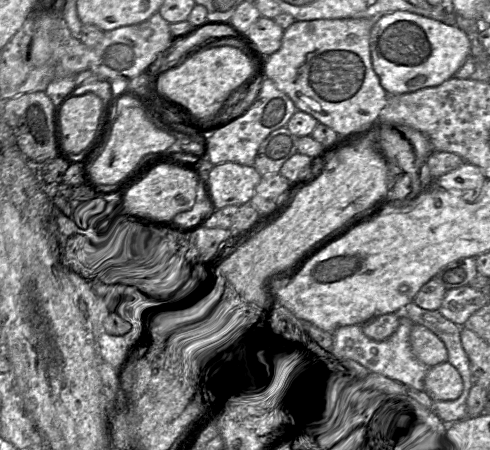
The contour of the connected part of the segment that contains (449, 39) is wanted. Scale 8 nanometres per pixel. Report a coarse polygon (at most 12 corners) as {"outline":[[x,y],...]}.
{"outline":[[397,10],[370,52],[397,95],[438,86],[470,56],[456,25]]}

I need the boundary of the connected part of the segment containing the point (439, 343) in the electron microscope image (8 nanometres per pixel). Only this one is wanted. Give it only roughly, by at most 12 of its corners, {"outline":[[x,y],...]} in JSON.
{"outline":[[412,325],[410,342],[427,367],[448,360],[443,341],[424,326]]}

